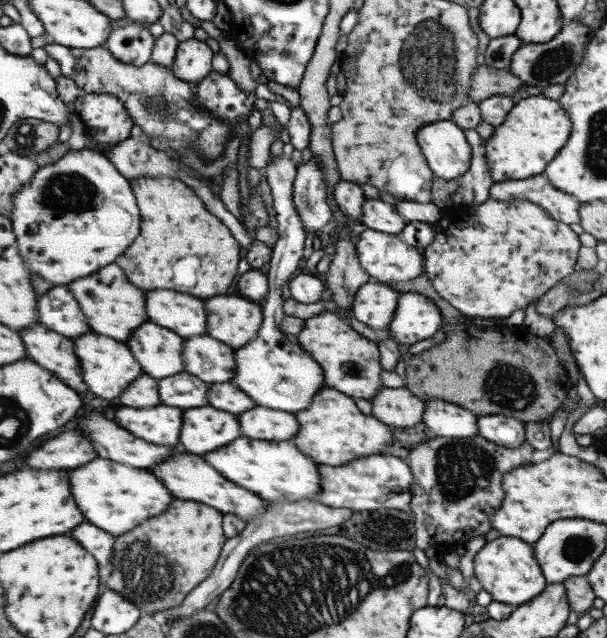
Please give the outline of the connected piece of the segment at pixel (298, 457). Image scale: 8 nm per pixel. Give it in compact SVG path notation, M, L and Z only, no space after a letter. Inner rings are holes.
M241 436L217 451L205 453L203 458L225 478L269 501L317 499L322 491L319 464L301 452L294 441L253 440Z

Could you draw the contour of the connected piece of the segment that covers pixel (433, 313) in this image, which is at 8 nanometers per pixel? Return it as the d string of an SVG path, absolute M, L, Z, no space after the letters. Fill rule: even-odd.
M404 292L387 331L398 345L411 345L435 336L444 322L444 313L436 301L418 292Z

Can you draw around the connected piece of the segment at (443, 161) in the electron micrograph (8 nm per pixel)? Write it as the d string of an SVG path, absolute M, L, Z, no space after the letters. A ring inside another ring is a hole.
M442 120L425 125L416 135L429 166L439 178L459 180L471 168L472 144L455 121Z

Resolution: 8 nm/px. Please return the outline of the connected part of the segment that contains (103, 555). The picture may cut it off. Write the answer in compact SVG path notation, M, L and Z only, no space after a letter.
M83 522L79 528L73 528L73 532L69 534L74 539L81 540L81 544L85 548L89 548L89 552L97 556L97 560L101 568L106 568L109 572L112 571L112 558L114 555L114 546L116 536L89 524Z

